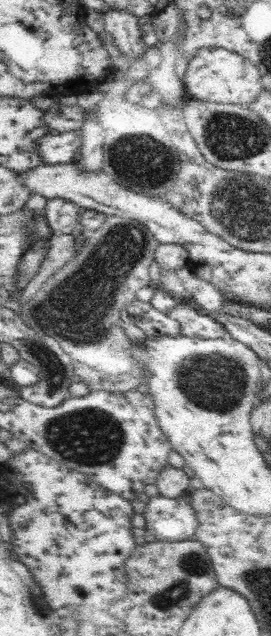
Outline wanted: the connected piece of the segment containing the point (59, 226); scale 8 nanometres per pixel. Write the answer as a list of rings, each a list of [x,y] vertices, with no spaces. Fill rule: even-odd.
[[[56,197],[46,201],[42,222],[52,228],[54,234],[80,233],[79,216],[82,208],[75,202]]]

